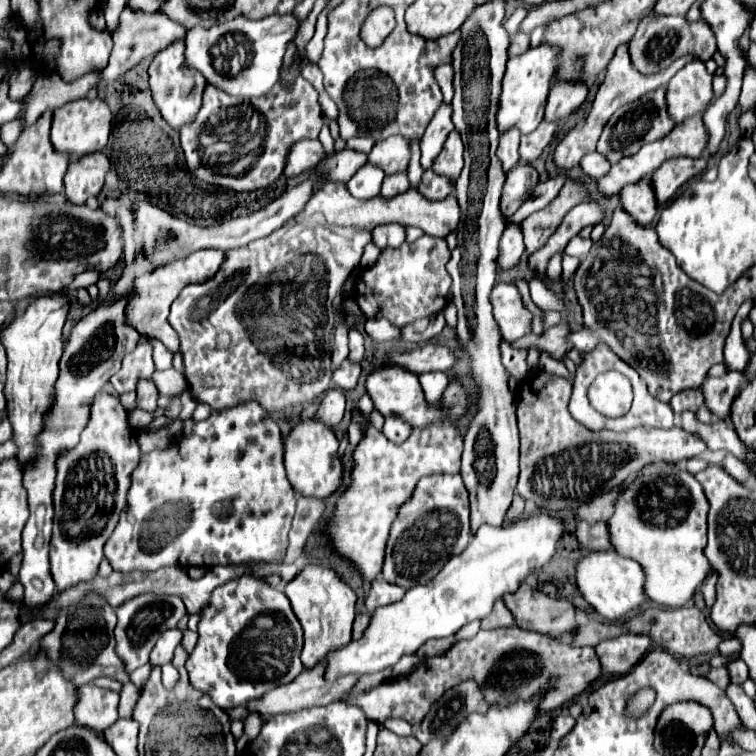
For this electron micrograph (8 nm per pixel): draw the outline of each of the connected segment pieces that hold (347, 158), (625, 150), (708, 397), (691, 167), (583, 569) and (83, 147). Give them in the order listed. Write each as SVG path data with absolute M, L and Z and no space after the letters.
M328 125L322 127L318 139L324 145L326 159L322 159L318 165L317 174L323 176L323 181L315 186L313 193L316 193L325 183L346 183L368 161L368 157L364 153L354 153L354 150L348 149L348 147L345 147L344 151L336 151Z
M660 87L656 91L650 91L648 95L620 107L612 119L606 123L600 141L598 141L598 151L610 161L610 165L618 163L622 157L636 153L644 143L662 139L664 135L668 135L668 131L672 129L672 119L668 115L668 107L666 107L666 89Z
M730 371L724 377L706 377L700 389L706 407L714 417L730 419L730 407L742 389L742 381L744 381L742 371Z
M680 157L680 159L664 161L650 175L650 183L652 183L652 189L654 189L656 203L666 205L686 181L690 181L692 177L706 171L706 161L708 159L704 159L704 157L698 157L698 159Z
M592 551L590 555L586 555L578 563L576 585L584 599L610 621L622 621L630 611L648 601L648 595L644 595L642 567L628 557L622 557L618 551Z
M84 97L54 109L50 141L54 149L60 153L66 153L70 157L84 157L88 153L102 151L110 139L110 131L112 131L112 113L108 105L98 97Z

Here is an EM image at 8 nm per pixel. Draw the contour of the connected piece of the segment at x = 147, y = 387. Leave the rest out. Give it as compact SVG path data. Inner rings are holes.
M144 379L144 381L140 381L136 393L138 393L136 405L138 405L140 409L150 411L150 413L156 411L156 407L158 407L158 405L156 405L156 401L158 401L158 389L154 387L152 379Z

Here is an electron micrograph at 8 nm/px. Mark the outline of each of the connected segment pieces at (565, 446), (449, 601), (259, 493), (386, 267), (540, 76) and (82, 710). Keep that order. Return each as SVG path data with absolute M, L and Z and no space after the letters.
M544 371L530 373L518 389L520 479L516 491L552 513L588 503L602 491L620 485L628 475L648 465L648 461L676 463L696 457L706 449L700 435L686 433L682 427L636 427L626 433L590 431L570 415L568 401L570 381Z
M538 513L538 515L526 517L526 519L516 519L512 525L500 525L500 527L480 525L476 535L472 535L468 547L460 555L454 555L434 579L430 579L424 585L416 585L416 587L408 589L406 595L398 603L378 607L370 615L370 623L360 639L352 639L346 647L340 647L340 649L328 653L324 677L328 681L336 681L338 677L350 675L350 673L352 675L378 673L386 667L396 665L404 655L414 655L428 639L454 635L466 623L476 621L476 619L484 619L486 615L492 613L496 599L500 599L506 593L516 591L532 571L540 569L542 565L546 565L552 559L564 531L566 531L564 521L558 517L552 517L548 513Z
M248 401L248 403L242 403L238 407L232 407L232 409L226 409L220 413L212 413L206 421L196 423L190 435L180 437L176 443L172 443L172 447L168 451L152 451L152 453L146 453L140 457L140 465L132 473L132 487L128 491L128 507L122 511L114 533L106 541L104 555L110 561L112 569L120 571L120 573L156 571L160 567L170 567L170 565L176 565L176 567L212 567L212 565L240 565L244 561L282 563L286 557L286 549L288 549L288 531L290 531L294 511L296 511L296 495L294 495L294 489L286 477L282 431L278 427L278 423L274 423L274 419L260 407L260 403Z
M422 235L414 243L385 248L372 267L358 273L354 301L366 319L386 317L396 327L404 327L416 319L440 313L448 303L448 291L452 285L446 271L448 259L450 249L446 239L436 239L430 235Z
M540 43L538 47L528 49L526 53L508 59L508 67L502 79L500 111L496 113L496 123L498 123L500 133L516 127L522 135L528 135L538 127L538 123L544 117L546 95L550 91L554 73L556 73L556 47L550 47L546 43Z
M92 683L80 687L74 707L76 723L92 731L104 731L118 719L118 699L116 691L106 691Z

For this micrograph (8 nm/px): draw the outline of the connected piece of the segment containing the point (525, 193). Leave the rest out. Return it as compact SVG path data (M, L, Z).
M520 163L514 169L510 169L506 175L504 191L502 191L502 203L500 203L502 215L510 217L512 213L516 213L518 207L532 195L534 187L538 183L540 183L540 179L532 165Z

